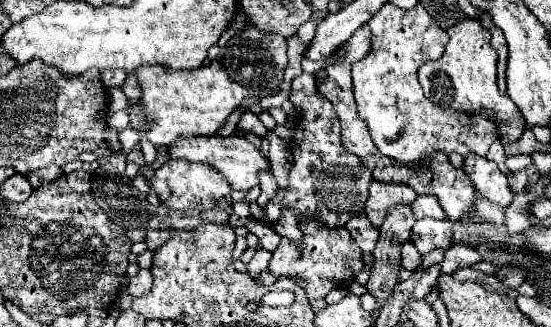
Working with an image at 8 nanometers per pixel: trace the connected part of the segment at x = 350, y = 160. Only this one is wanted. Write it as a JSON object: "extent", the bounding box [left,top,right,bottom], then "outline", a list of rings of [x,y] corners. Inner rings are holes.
{"extent":[279,72,371,226],"outline":[[[303,72],[291,84],[289,100],[299,110],[299,122],[291,140],[293,168],[287,176],[287,188],[279,188],[281,206],[295,212],[299,220],[317,218],[327,226],[343,226],[353,214],[363,210],[365,198],[369,196],[371,170],[341,144],[339,118],[327,98],[315,88],[315,76]]]}

